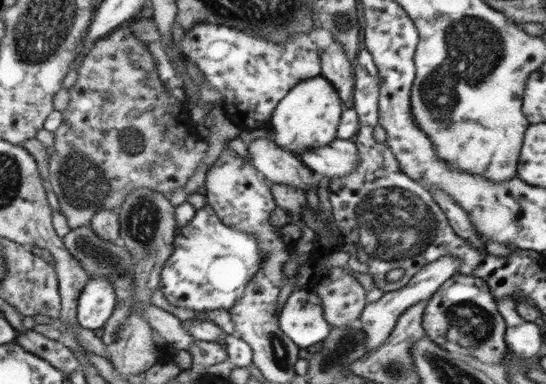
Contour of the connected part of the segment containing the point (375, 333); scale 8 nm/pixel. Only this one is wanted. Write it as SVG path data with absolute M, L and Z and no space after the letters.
M453 255L442 256L419 269L419 272L417 272L410 281L401 288L384 293L376 302L368 302L365 305L365 308L363 308L363 312L361 312L358 323L363 332L367 334L367 352L379 348L379 346L389 338L389 334L391 334L401 313L405 312L414 304L431 298L446 280L449 280L451 276L457 274L459 264L461 264L459 257Z

